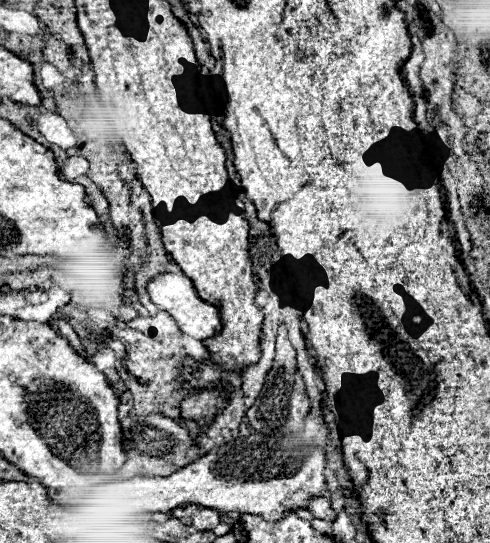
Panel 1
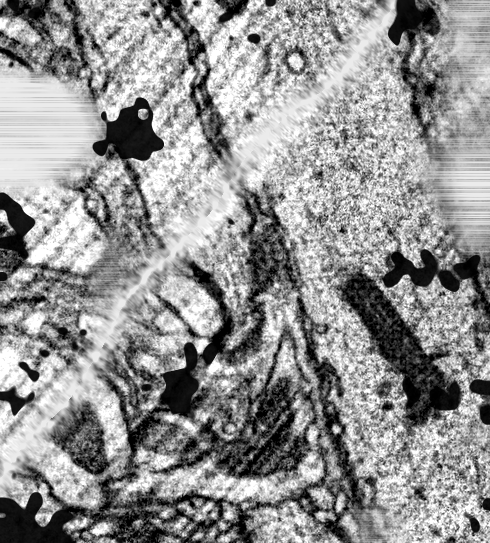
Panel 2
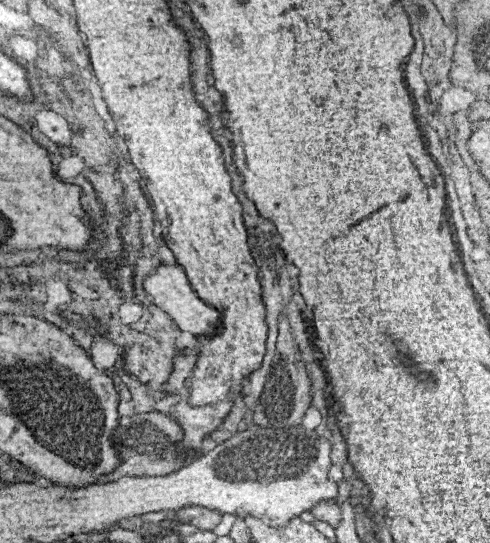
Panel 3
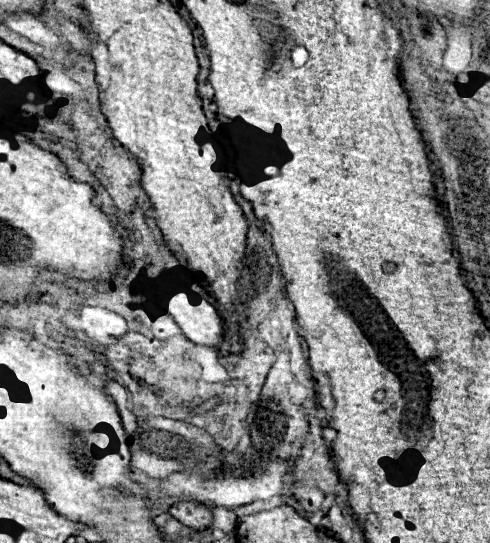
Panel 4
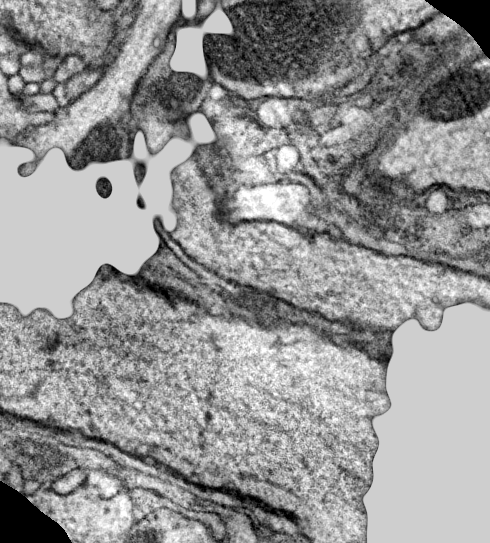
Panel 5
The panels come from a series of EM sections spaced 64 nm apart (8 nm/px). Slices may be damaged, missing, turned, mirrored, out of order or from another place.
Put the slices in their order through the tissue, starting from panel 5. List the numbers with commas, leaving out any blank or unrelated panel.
5, 3, 1, 2, 4

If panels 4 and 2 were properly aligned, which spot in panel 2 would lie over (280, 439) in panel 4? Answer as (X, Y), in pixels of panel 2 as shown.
(285, 433)

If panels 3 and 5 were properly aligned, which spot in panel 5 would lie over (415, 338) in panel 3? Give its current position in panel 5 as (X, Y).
(86, 361)

